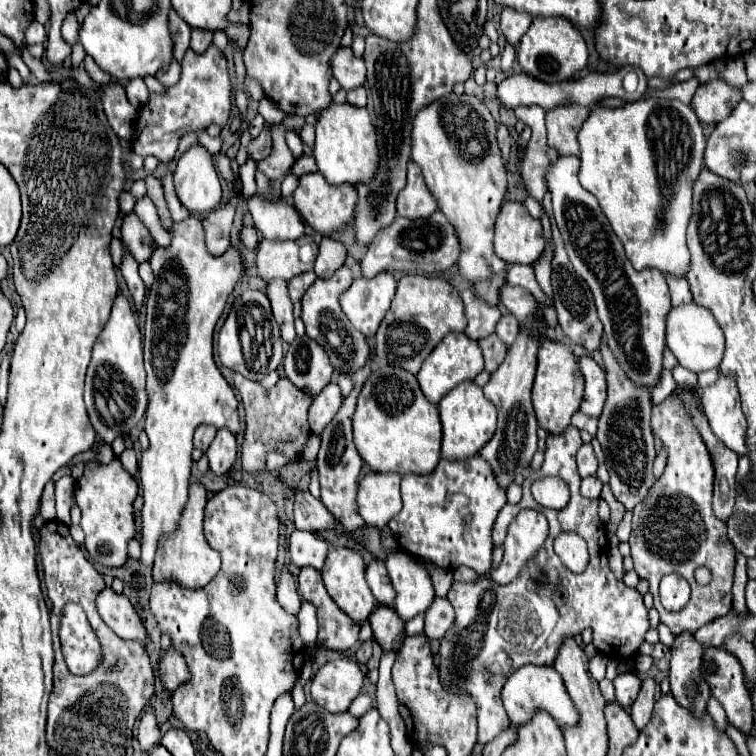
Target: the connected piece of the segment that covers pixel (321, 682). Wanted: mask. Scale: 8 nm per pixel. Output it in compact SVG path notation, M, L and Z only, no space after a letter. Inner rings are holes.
M329 661L311 681L311 699L331 713L343 713L361 693L363 673L355 661Z

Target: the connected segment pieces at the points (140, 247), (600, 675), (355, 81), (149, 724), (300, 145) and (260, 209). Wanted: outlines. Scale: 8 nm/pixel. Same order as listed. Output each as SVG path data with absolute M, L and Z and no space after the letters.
M125 215L123 217L123 225L121 225L121 239L127 245L127 249L133 253L133 257L141 263L147 261L151 255L151 237L147 227L133 215Z
M597 653L597 655L589 661L589 671L591 671L593 679L597 679L597 681L605 679L605 665L607 665L607 657L601 655L601 653Z
M337 47L333 55L333 77L343 89L355 89L365 81L365 63L357 59L351 47Z
M147 713L141 717L139 727L137 727L137 739L139 739L141 749L145 751L151 751L153 747L157 747L157 743L161 743L161 729L153 713Z
M289 131L287 133L287 145L289 145L289 149L293 151L293 157L295 159L299 159L299 157L303 157L303 149L305 149L305 143L301 141L301 137L299 137L299 133L295 133L295 131Z
M259 195L249 197L249 211L253 215L257 231L265 239L273 241L297 241L305 233L301 215L293 205L277 199L269 201Z

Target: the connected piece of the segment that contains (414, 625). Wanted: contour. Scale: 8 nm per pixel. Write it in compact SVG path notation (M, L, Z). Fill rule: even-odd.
M417 615L405 624L405 633L407 636L419 635L423 633L423 615Z

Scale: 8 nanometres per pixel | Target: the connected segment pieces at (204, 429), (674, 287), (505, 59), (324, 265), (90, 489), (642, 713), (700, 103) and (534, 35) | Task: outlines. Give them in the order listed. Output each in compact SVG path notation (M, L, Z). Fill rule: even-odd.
M201 425L201 427L197 427L195 441L193 441L195 447L201 449L201 451L207 451L209 445L211 445L211 441L215 439L215 433L217 433L217 429L213 425Z
M667 275L667 285L669 285L669 291L671 291L673 305L681 305L681 303L691 301L689 283L685 279L669 279L669 275Z
M507 43L501 55L501 69L503 71L509 71L512 68L515 59L515 49L512 45Z
M323 235L313 271L317 273L317 277L327 279L329 275L333 275L345 263L345 257L347 257L345 245L341 241L335 241L335 239Z
M119 459L109 465L89 461L83 477L75 483L75 503L81 509L81 529L85 533L85 549L93 561L105 567L121 567L127 559L127 541L135 535L133 501L137 497L135 479L123 469Z
M645 679L641 685L641 691L639 691L639 697L631 705L631 711L629 711L637 729L641 729L649 723L649 717L653 713L653 703L655 703L655 681Z
M715 79L709 83L703 83L693 101L691 101L691 109L695 111L697 119L703 125L717 125L723 119L729 117L731 109L743 99L741 87L733 87L723 79Z
M535 17L527 33L521 37L517 59L523 71L529 73L531 77L541 79L545 83L559 83L563 79L571 79L577 71L581 71L587 65L587 45L579 29L571 25L569 19Z

